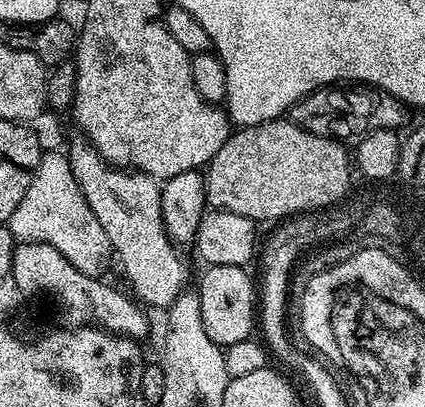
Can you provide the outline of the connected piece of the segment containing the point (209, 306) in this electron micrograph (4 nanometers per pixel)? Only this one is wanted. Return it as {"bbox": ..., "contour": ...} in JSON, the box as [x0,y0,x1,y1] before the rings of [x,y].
{"bbox":[198,266,258,348],"contour":[[[208,266],[200,278],[198,293],[202,308],[202,321],[207,336],[214,344],[227,348],[253,337],[252,326],[258,322],[258,290],[252,287],[252,278],[243,266]]]}

